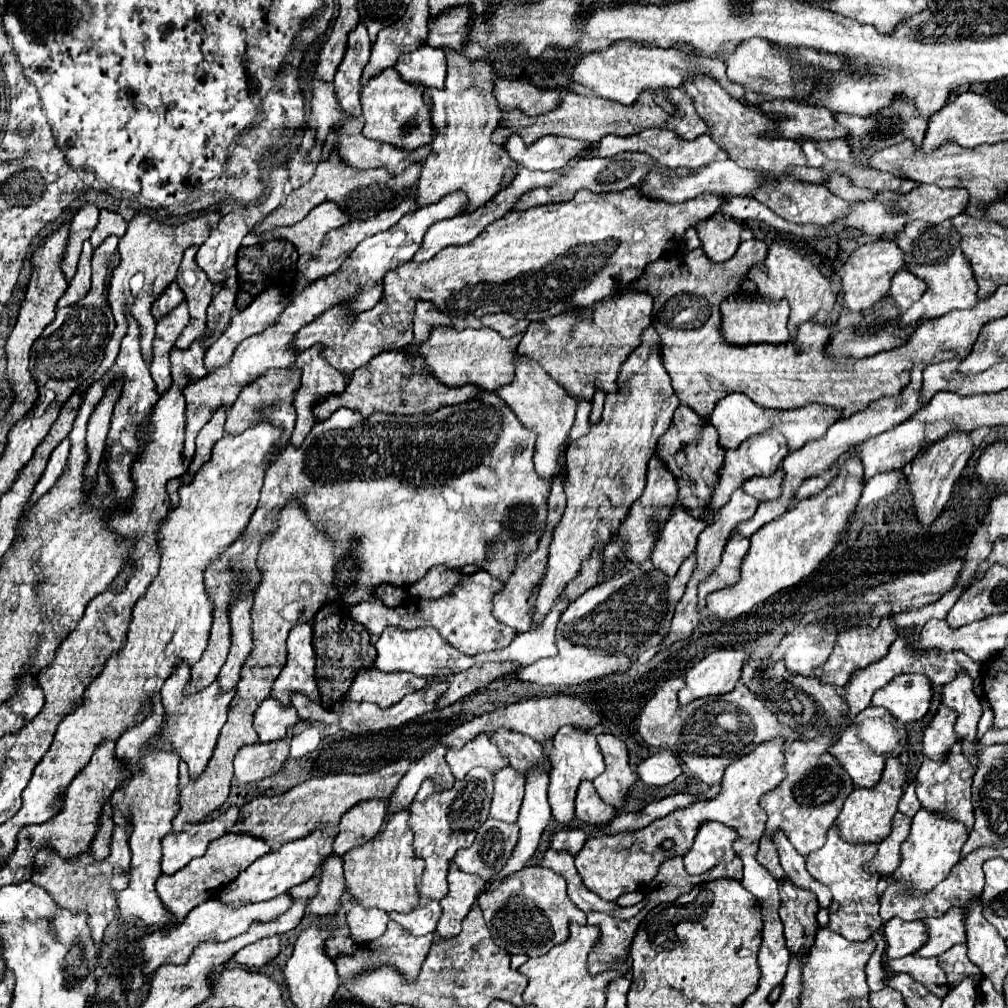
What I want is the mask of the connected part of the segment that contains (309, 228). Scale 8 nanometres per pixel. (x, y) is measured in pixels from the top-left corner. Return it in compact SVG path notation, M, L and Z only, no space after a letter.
M324 202L320 206L316 206L312 212L308 212L308 216L300 222L296 222L294 226L286 226L286 228L274 228L270 232L260 234L260 240L288 240L296 246L300 256L312 256L326 232L340 228L348 222L348 216L334 204L334 202Z

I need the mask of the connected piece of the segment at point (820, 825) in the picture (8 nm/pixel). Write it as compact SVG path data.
M838 726L836 730L824 734L824 736L816 736L812 740L796 740L796 742L786 742L784 744L784 780L778 784L778 788L774 788L772 792L768 792L762 798L762 810L768 816L766 822L766 834L760 840L760 850L756 854L756 860L766 866L766 870L776 878L782 880L786 878L786 874L782 872L782 866L778 862L778 850L774 848L774 842L770 840L770 832L784 832L786 838L790 840L790 844L802 854L808 856L810 852L822 848L822 844L826 842L826 832L832 826L832 822L838 818L844 800L850 796L850 792L854 790L850 776L846 774L846 770L838 764L838 760L834 756L830 756L826 750L830 744L834 744L838 740L838 734L842 734L842 726Z

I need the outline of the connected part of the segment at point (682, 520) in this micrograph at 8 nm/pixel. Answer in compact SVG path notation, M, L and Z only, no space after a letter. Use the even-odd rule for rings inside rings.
M684 510L674 512L664 524L658 544L654 544L654 552L650 556L654 568L674 576L686 560L686 556L694 554L700 532L706 528L706 520L694 518Z

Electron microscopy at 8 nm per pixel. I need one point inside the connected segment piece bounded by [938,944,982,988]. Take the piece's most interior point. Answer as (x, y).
(955, 963)

